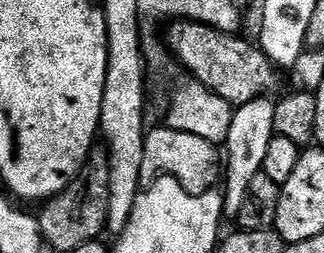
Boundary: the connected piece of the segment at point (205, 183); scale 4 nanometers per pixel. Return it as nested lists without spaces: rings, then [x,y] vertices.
[[[161,125],[158,129],[151,128],[145,134],[139,183],[141,188],[146,189],[156,178],[168,175],[178,180],[192,196],[200,196],[219,182],[221,165],[222,155],[217,144],[205,141],[192,133]]]

